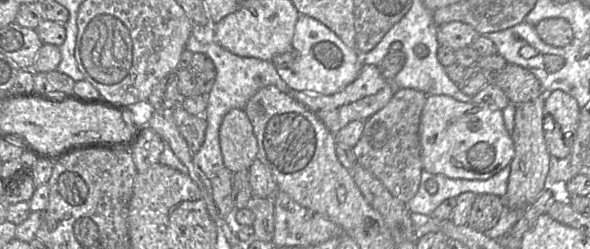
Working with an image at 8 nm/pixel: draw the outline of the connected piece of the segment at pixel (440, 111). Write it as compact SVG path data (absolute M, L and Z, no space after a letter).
M448 95L427 96L421 113L419 135L424 171L450 178L486 180L509 166L514 156L513 139L505 126L501 109L459 101Z

